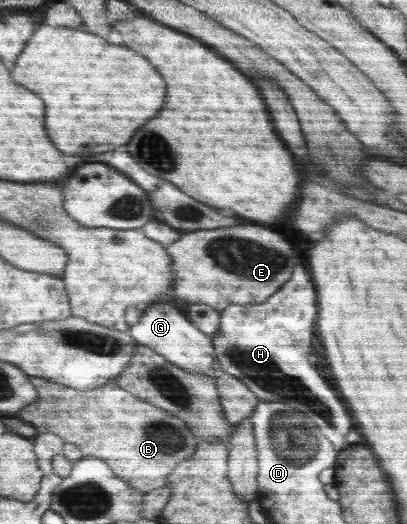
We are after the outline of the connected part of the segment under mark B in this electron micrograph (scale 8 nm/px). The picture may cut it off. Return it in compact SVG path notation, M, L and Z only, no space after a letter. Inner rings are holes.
M30 376L30 381L37 389L37 398L17 412L17 416L31 423L39 433L56 434L64 443L79 446L85 457L109 460L112 471L139 494L165 487L169 472L191 458L199 443L180 418L131 396L114 382L79 390L34 376Z

